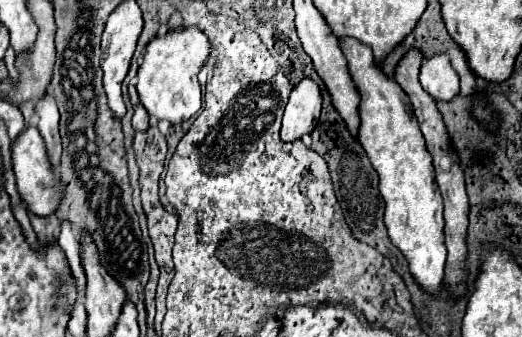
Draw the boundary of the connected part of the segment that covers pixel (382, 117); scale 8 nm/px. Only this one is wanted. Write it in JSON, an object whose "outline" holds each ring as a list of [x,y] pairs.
{"outline":[[[338,38],[338,44],[348,60],[348,72],[356,90],[362,96],[358,106],[358,140],[380,174],[380,194],[386,202],[384,224],[388,228],[388,236],[408,258],[410,272],[416,282],[434,294],[440,290],[446,264],[442,196],[434,180],[432,158],[424,146],[424,136],[414,118],[412,104],[398,82],[382,72],[370,46],[354,38]]]}

